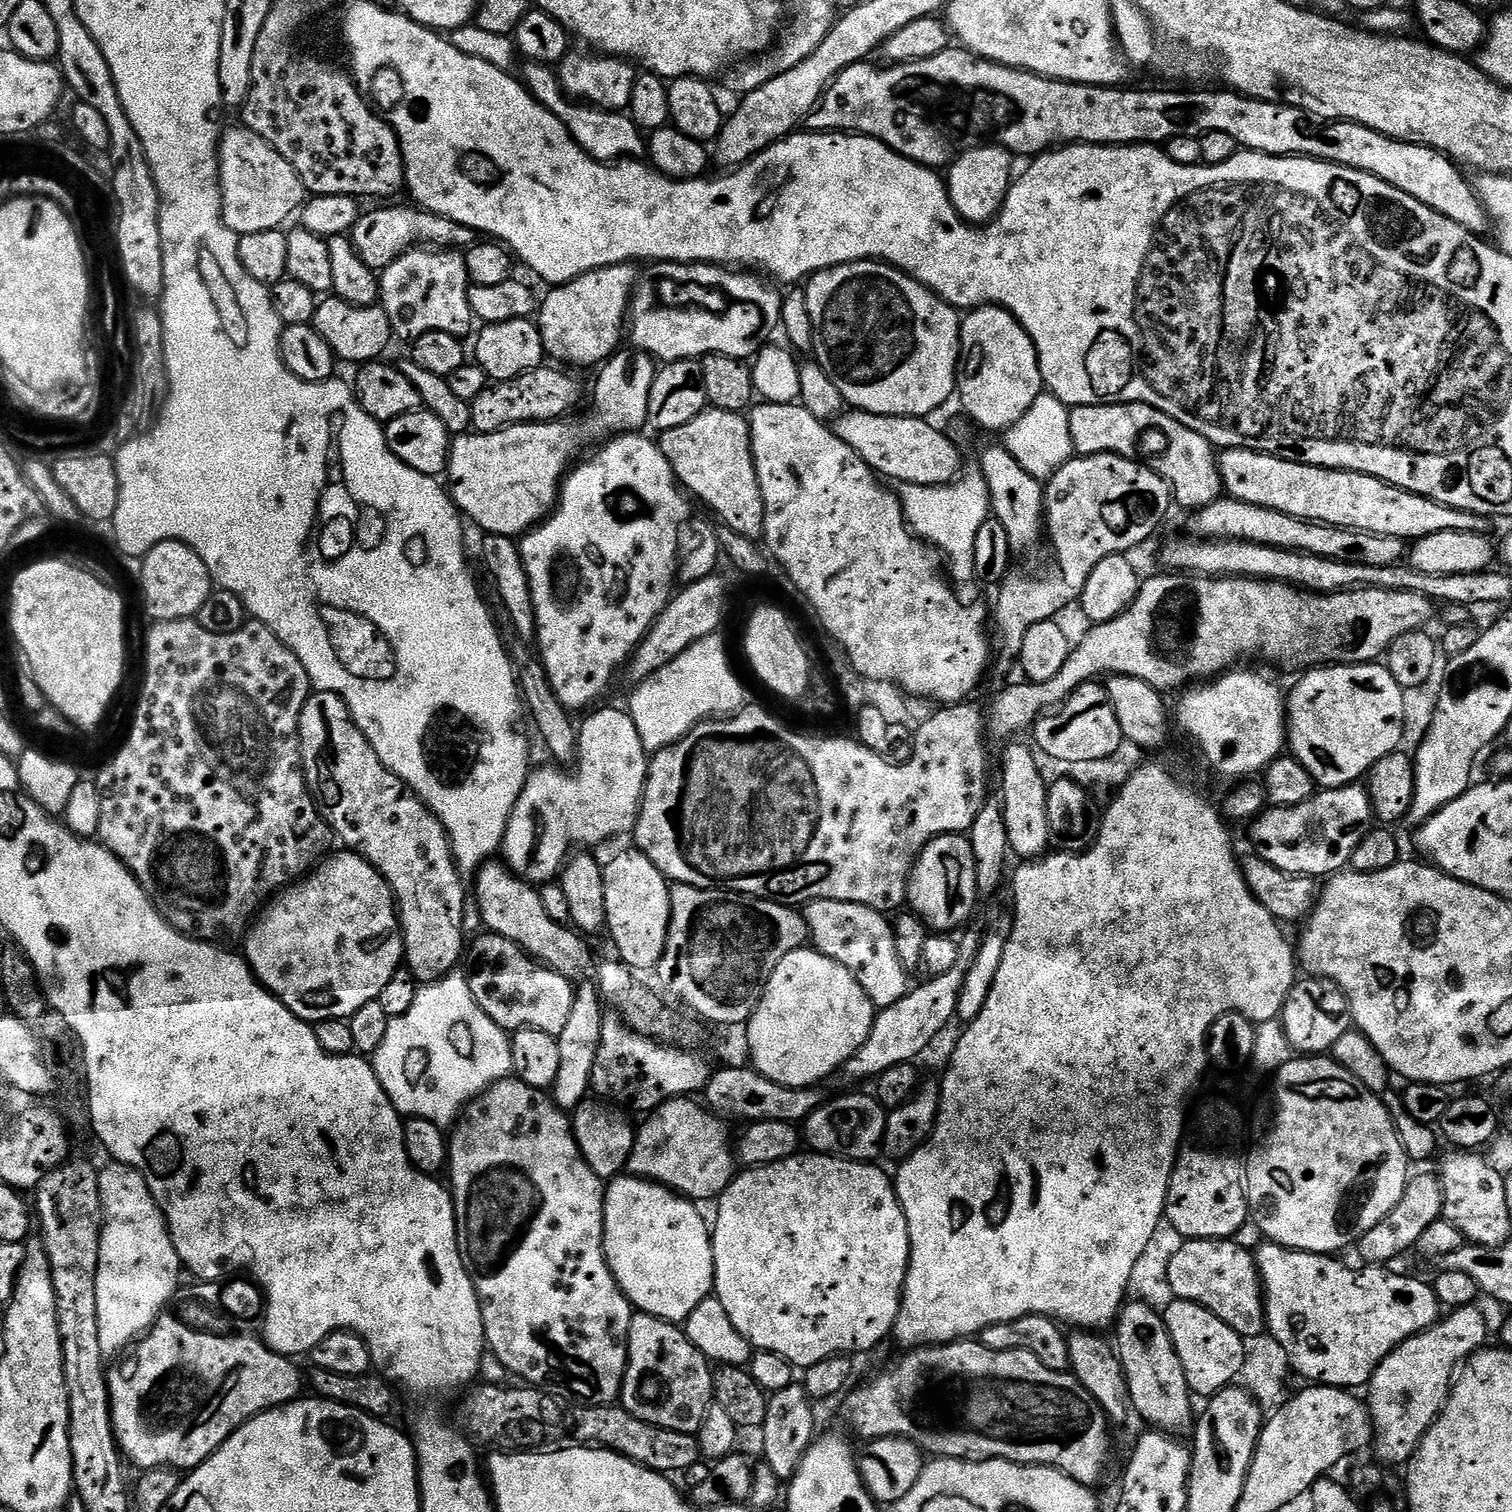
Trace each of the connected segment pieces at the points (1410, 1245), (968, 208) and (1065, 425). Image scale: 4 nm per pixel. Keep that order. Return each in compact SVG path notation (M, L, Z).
M1413 1175L1409 1179L1408 1185L1404 1187L1402 1198L1374 1230L1366 1230L1358 1242L1360 1256L1363 1263L1368 1266L1388 1266L1391 1260L1399 1258L1403 1252L1411 1253L1415 1249L1418 1238L1426 1231L1426 1226L1430 1226L1434 1221L1441 1219L1444 1214L1444 1195L1440 1189L1439 1179L1432 1176Z
M998 144L972 146L969 149L969 152L962 153L957 160L955 157L947 169L948 197L952 199L952 204L960 217L973 226L983 226L1000 213L1000 207L1008 197L1008 190L1012 187L1014 179L1014 156Z
M1042 394L1034 406L1030 406L1027 414L1015 426L1007 429L1003 437L1004 447L1010 450L1010 454L1014 454L1014 458L1018 458L1022 470L1026 470L1035 480L1047 481L1066 461L1073 459L1069 411L1069 405L1061 402L1058 397Z

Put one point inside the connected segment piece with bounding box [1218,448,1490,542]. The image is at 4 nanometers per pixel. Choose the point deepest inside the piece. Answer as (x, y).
(1342, 499)

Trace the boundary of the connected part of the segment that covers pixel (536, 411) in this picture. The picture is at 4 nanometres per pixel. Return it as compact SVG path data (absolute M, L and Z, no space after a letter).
M541 366L522 374L516 380L489 383L470 403L472 428L477 432L497 432L515 424L546 424L567 417L580 400L580 384L559 367Z

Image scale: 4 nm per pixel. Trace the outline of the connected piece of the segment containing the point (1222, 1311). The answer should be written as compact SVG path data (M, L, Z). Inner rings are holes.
M1235 1239L1189 1240L1171 1259L1169 1284L1175 1299L1194 1302L1210 1314L1222 1318L1230 1330L1242 1337L1263 1336L1266 1332L1264 1315L1264 1285L1260 1282L1260 1271L1256 1257L1247 1252Z

